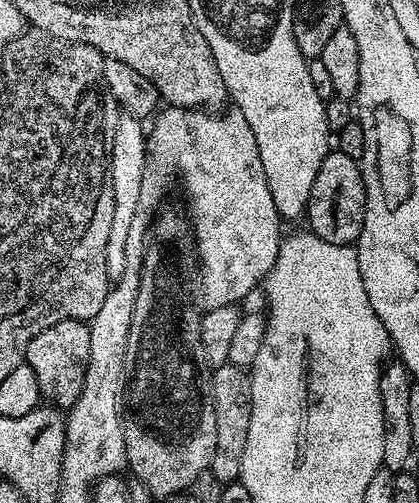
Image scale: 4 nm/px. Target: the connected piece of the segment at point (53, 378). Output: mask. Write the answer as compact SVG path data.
M61 321L36 335L26 348L25 364L32 367L43 398L51 406L69 411L80 399L90 354L90 327L85 321Z

